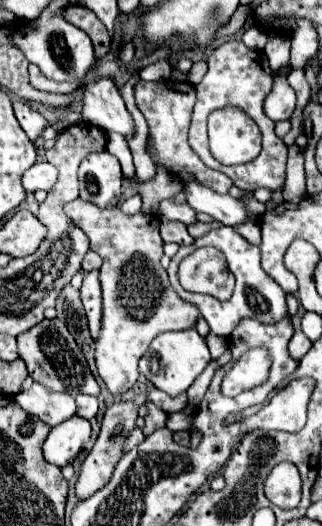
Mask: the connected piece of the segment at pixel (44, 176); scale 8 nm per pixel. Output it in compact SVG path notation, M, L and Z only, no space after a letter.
M35 162L21 178L25 192L35 190L51 190L57 182L57 170L49 162Z

